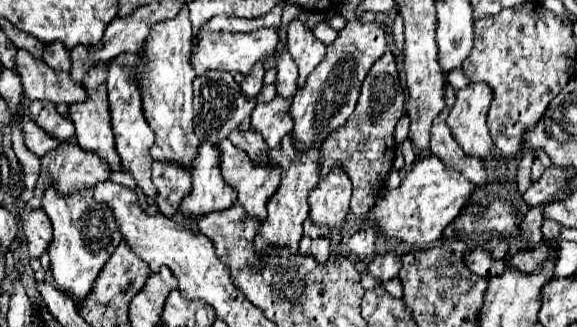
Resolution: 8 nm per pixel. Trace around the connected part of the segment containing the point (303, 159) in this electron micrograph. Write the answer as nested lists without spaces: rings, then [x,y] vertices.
[[[286,134],[280,146],[270,150],[270,160],[282,166],[282,182],[274,192],[274,196],[270,198],[268,216],[254,238],[256,250],[266,250],[270,246],[288,246],[292,252],[298,250],[298,242],[304,236],[302,224],[308,218],[308,194],[310,190],[314,190],[314,184],[318,184],[320,180],[320,150],[322,150],[322,142],[316,142],[312,148],[298,152],[292,142],[292,134]]]

